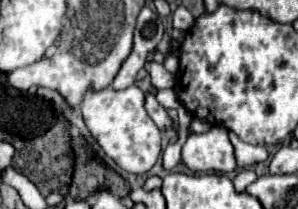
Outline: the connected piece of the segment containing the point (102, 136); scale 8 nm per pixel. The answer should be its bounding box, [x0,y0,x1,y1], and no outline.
[82,86,160,174]

